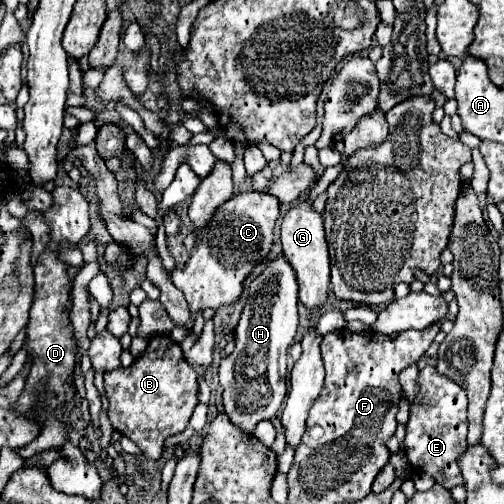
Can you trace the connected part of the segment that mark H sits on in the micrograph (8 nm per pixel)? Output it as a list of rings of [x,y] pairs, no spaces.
[[[282,252],[266,264],[262,270],[262,276],[256,276],[256,280],[250,282],[250,290],[246,296],[246,304],[240,316],[240,322],[234,330],[234,352],[222,360],[220,364],[220,386],[224,388],[222,404],[224,412],[228,414],[230,422],[236,424],[244,432],[254,432],[254,426],[260,420],[274,418],[286,398],[286,360],[288,350],[294,344],[296,328],[298,328],[298,284],[296,284],[296,272],[292,272],[292,266],[288,266],[288,260],[284,260]]]

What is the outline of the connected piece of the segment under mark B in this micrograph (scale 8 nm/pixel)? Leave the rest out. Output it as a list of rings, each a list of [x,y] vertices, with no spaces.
[[[158,336],[148,342],[148,348],[136,358],[130,368],[118,368],[104,374],[104,390],[108,396],[108,418],[120,434],[128,436],[146,458],[158,460],[164,450],[164,440],[182,432],[194,406],[198,404],[196,372],[184,360],[182,348],[168,336]]]

